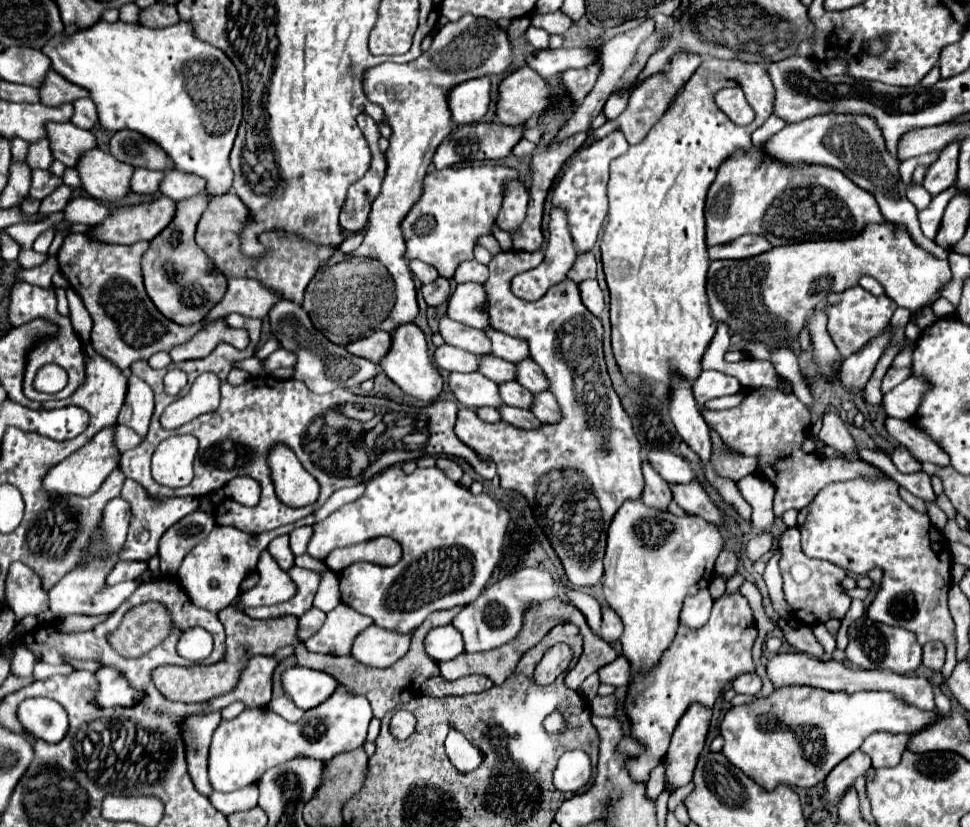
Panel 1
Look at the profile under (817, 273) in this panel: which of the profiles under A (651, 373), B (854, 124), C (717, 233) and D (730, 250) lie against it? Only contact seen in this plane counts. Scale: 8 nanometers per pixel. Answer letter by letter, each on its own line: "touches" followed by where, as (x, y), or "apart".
A: touches (707, 296)
B: touches (915, 240)
C: touches (829, 239)
D: touches (742, 258)

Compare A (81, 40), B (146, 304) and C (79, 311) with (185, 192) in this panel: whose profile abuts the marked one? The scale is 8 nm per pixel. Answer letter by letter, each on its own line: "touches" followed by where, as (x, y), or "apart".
A: touches (194, 173)
B: apart
C: apart

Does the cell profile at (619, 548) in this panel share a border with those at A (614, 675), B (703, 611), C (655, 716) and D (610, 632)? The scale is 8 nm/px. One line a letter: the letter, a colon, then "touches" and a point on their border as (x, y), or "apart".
A: touches (630, 664)
B: touches (686, 597)
C: touches (661, 656)
D: touches (619, 617)

